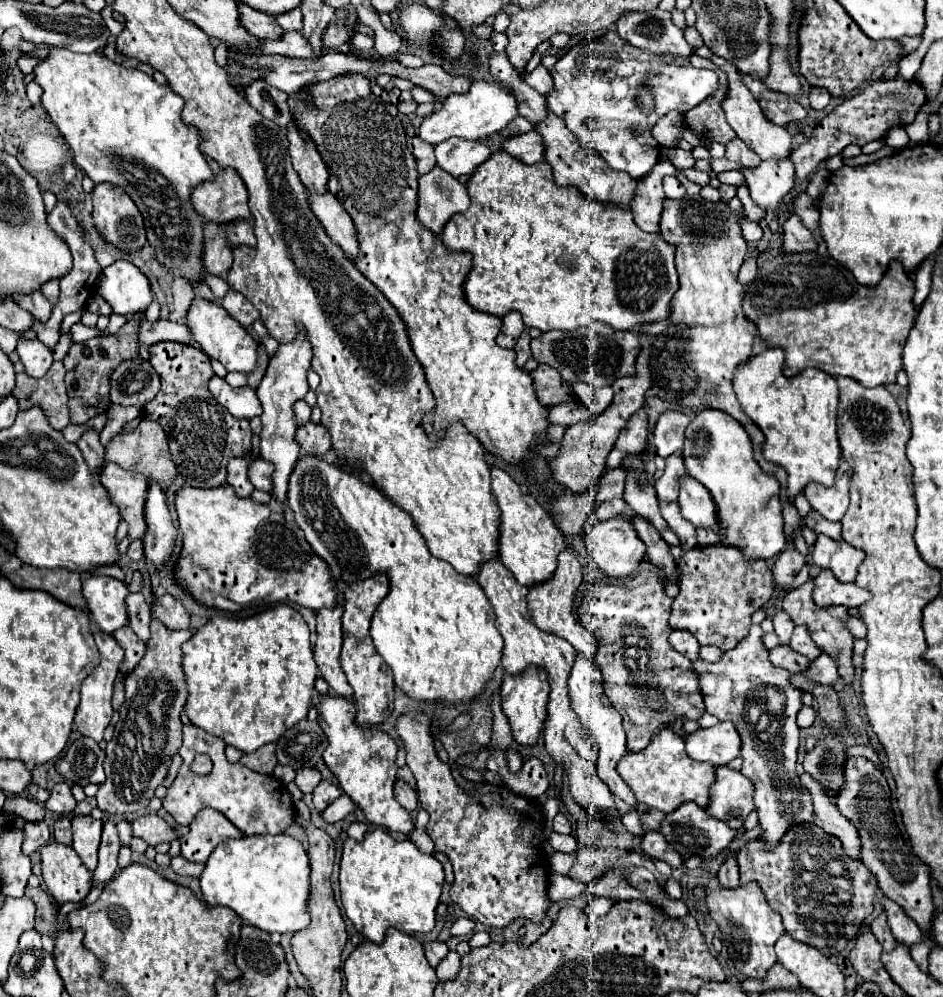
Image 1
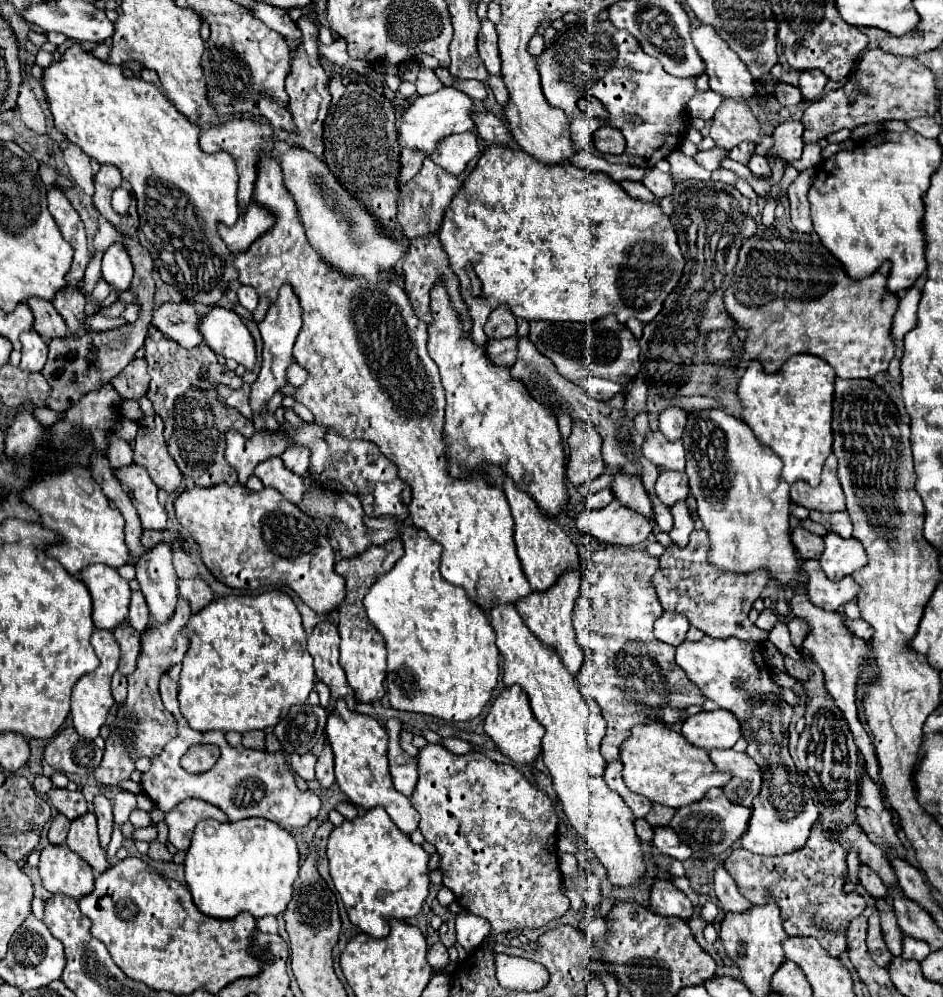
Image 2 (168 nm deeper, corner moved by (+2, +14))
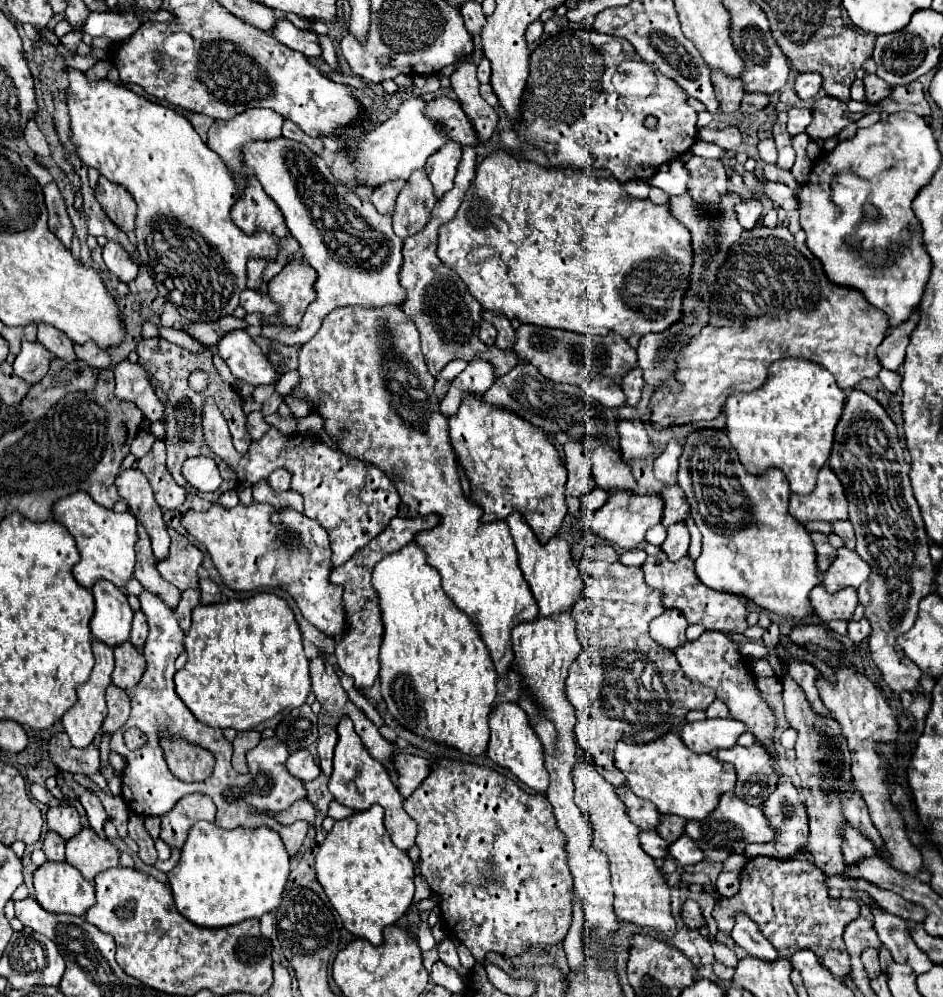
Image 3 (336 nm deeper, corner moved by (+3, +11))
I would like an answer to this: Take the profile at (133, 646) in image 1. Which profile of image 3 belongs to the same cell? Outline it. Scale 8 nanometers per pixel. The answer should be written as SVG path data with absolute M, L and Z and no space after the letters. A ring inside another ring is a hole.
M124 642L114 650L114 658L116 658L116 668L112 672L112 682L118 688L132 694L146 668L144 654L138 648L132 648L132 644Z

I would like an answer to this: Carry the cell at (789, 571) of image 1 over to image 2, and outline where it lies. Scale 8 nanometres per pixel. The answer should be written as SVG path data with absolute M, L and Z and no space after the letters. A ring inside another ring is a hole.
M801 525L793 529L791 541L801 555L801 559L817 559L821 555L821 537L803 529Z

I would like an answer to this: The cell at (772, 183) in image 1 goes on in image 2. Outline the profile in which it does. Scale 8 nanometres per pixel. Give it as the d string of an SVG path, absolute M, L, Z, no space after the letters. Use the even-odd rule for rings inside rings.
M785 121L773 131L773 147L767 151L767 157L781 159L783 163L791 163L801 159L803 151L803 125L799 121Z

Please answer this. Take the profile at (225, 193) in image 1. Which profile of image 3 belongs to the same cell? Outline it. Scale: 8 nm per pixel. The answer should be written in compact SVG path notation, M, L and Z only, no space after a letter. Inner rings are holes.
M248 108L242 114L230 118L230 120L214 120L214 124L210 126L208 148L218 152L220 158L228 164L228 168L234 172L234 178L236 178L236 182L238 182L242 192L244 192L244 186L246 186L246 178L244 178L244 172L242 172L244 160L242 160L242 152L240 152L242 144L256 142L256 140L278 138L282 122L284 122L284 118L278 112L274 112L274 110L268 110L268 108Z

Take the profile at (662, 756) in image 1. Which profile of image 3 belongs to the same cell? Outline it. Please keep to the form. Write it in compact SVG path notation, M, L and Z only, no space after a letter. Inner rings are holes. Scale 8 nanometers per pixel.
M664 734L652 744L616 744L614 766L626 776L630 790L650 800L660 814L676 814L684 820L704 820L724 792L736 784L736 770L732 764L720 762L710 754L694 754L686 748L678 734Z

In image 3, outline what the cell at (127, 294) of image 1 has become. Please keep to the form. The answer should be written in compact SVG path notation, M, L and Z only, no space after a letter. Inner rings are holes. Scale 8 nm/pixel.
M108 240L104 250L104 262L112 274L116 274L122 282L132 282L138 276L136 260L118 244Z

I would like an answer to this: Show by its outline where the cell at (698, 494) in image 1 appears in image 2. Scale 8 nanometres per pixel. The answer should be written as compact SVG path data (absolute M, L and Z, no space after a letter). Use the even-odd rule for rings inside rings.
M659 431L645 437L645 457L669 471L685 471L685 449L681 441L669 441Z

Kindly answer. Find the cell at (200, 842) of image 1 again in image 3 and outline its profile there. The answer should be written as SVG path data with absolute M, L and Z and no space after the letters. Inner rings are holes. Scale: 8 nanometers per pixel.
M202 794L184 796L168 814L162 816L162 832L160 838L174 848L180 848L188 836L188 830L198 820L214 822L214 802Z

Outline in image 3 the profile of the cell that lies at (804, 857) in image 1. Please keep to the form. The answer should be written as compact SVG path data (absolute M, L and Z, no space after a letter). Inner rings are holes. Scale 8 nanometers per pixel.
M766 856L750 858L746 862L744 870L742 870L740 892L732 898L726 898L718 906L714 906L714 919L718 922L718 930L730 934L734 922L736 922L736 914L742 912L758 924L760 932L774 944L774 948L778 950L778 954L782 954L782 958L790 958L790 956L784 956L784 954L794 954L798 950L812 950L816 954L816 958L820 960L820 964L826 970L830 970L832 976L842 980L844 976L850 974L850 956L846 952L846 944L842 940L842 934L844 934L846 924L856 914L842 910L838 906L838 900L832 900L828 896L828 888L826 888L824 878L826 878L826 874L820 872L806 856L800 856L798 860L790 860L790 862L782 862L782 860L776 860L776 858L766 858Z

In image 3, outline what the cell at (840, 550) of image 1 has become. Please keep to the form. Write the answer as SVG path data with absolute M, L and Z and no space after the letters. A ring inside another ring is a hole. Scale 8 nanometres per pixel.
M846 546L838 550L836 560L832 562L832 568L824 574L824 588L830 594L836 594L842 588L858 588L862 582L868 580L870 576L870 566L856 556L856 552L848 550Z

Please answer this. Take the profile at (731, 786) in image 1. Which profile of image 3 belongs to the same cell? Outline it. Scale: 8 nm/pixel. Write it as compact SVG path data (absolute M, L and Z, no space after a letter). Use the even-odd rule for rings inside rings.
M758 742L748 748L736 744L734 748L718 750L716 758L734 764L738 774L734 792L750 806L762 806L778 786L778 774L772 768L772 758Z

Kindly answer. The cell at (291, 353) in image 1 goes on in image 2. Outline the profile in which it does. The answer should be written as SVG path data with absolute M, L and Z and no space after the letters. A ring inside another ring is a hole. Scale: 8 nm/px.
M283 285L277 303L271 305L265 319L259 323L259 331L263 337L263 365L261 365L261 371L257 375L257 381L251 385L251 409L255 415L265 413L267 401L275 395L277 389L287 385L287 369L295 363L293 345L295 345L295 339L301 331L301 323L303 323L301 321L301 305L299 305L293 289Z

